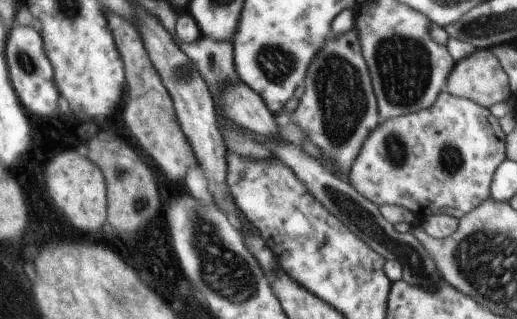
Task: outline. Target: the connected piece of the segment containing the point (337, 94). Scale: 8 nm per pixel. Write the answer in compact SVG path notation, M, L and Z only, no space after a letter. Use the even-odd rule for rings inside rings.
M353 25L343 35L333 35L332 32L325 35L323 47L307 67L303 88L303 95L286 120L296 123L306 131L308 139L332 161L332 165L338 165L342 177L347 177L362 143L379 123L370 72L359 49L357 25Z

